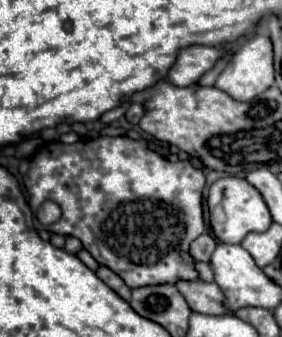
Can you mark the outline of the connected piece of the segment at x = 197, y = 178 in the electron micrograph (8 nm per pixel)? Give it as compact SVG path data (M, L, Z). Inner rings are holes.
M127 136L87 140L81 148L79 142L49 142L33 156L23 184L29 192L29 206L33 212L39 210L45 200L53 200L61 206L63 216L55 224L41 228L61 236L79 238L83 248L101 264L95 274L123 300L129 302L131 298L127 286L141 288L175 284L179 278L187 278L189 282L191 278L199 278L189 246L205 232L201 204L205 174L191 166L191 162L179 160L173 164L149 150L143 142Z

